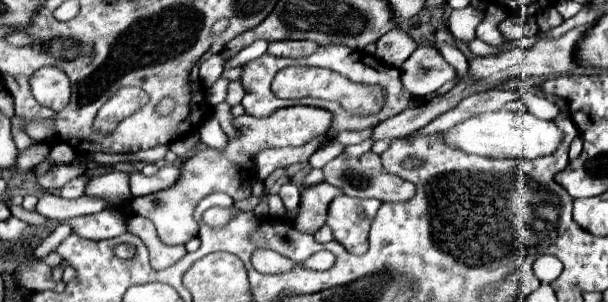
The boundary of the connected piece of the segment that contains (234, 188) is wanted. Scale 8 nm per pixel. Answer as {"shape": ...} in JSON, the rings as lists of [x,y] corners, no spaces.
{"shape":[[[288,106],[276,110],[268,118],[254,118],[242,114],[234,118],[232,124],[236,126],[238,136],[228,136],[228,144],[224,150],[214,150],[208,146],[196,150],[190,158],[186,158],[178,166],[180,178],[174,186],[148,196],[138,196],[130,202],[130,208],[136,214],[148,218],[156,226],[156,232],[164,244],[186,244],[188,240],[198,236],[198,222],[194,220],[194,208],[204,196],[212,192],[224,192],[234,202],[248,198],[252,194],[252,184],[258,178],[254,162],[258,152],[280,146],[304,146],[314,138],[324,136],[332,126],[332,112],[314,106]]]}

